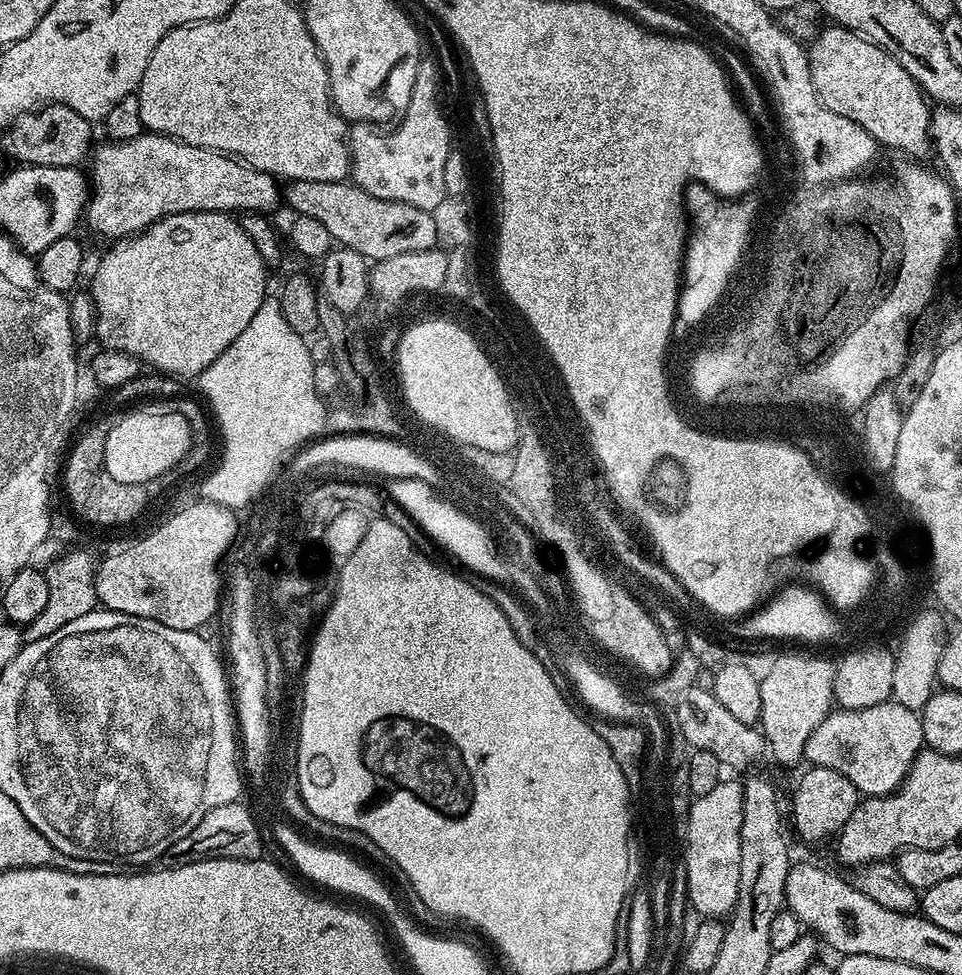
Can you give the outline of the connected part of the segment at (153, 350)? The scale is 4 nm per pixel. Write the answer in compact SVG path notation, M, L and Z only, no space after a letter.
M183 212L167 216L156 220L135 236L126 236L115 241L109 248L112 249L97 262L96 273L92 276L90 295L92 305L96 307L95 339L100 339L105 349L135 356L141 365L148 367L149 364L152 367L149 369L172 378L174 376L199 377L200 373L206 370L206 366L210 366L210 362L214 362L214 358L218 358L218 354L222 354L222 350L226 350L230 342L234 342L234 338L242 334L242 330L246 330L250 318L258 314L258 306L262 306L262 302L266 299L264 287L267 286L268 280L264 277L264 272L266 273L264 259L258 254L254 242L250 242L243 223L235 215L227 212Z

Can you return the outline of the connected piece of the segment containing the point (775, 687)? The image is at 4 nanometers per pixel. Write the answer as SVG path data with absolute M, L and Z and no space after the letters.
M788 652L785 656L777 655L770 674L760 680L762 710L758 727L764 734L767 751L772 751L772 756L778 763L796 764L804 760L804 747L810 734L814 734L818 722L825 720L828 713L833 711L832 691L834 690L835 673L836 664L828 661L824 656L803 656L800 652Z

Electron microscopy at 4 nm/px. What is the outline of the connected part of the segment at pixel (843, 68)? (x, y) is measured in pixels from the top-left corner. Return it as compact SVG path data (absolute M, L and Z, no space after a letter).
M828 26L811 41L808 61L810 74L814 78L814 90L826 108L865 128L876 139L877 145L884 147L885 144L888 148L897 148L898 151L905 152L908 155L905 157L908 158L920 158L916 156L924 156L927 152L929 155L932 127L929 101L920 91L920 85L916 83L915 78L906 74L906 70L902 70L900 63L890 53L879 48L874 41L861 36L859 32L839 26Z

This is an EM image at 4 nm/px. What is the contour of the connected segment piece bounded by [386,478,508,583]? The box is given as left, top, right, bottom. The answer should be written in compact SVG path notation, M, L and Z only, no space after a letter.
M396 478L386 488L389 499L402 506L416 522L418 522L425 535L432 541L438 542L450 555L458 558L468 569L478 573L483 579L503 583L508 578L506 568L502 566L503 558L493 537L482 526L479 519L468 517L462 512L452 511L452 508L442 502L440 498L429 493L427 484L416 479Z

